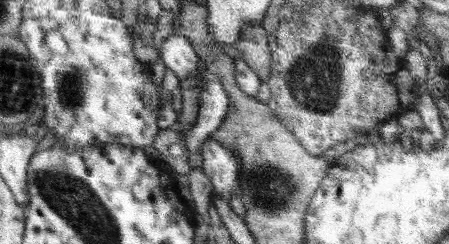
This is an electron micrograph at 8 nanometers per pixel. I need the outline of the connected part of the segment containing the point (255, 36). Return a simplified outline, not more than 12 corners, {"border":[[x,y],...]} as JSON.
{"border":[[248,25],[235,45],[236,55],[270,81],[273,55],[266,30]]}

